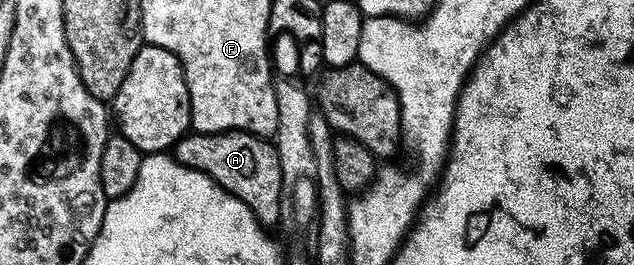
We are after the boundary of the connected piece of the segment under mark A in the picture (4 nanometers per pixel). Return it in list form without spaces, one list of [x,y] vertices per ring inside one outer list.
[[[190,131],[173,145],[171,152],[180,164],[207,173],[216,184],[242,200],[262,226],[270,226],[280,218],[281,191],[286,191],[287,176],[278,149],[268,139],[251,132]]]

